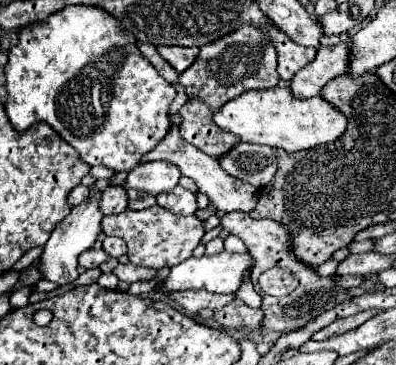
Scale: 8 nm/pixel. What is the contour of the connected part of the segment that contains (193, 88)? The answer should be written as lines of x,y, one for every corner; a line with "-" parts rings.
243,23
233,33
203,45
199,57
187,71
183,71
183,75
179,75
179,81
189,95
189,101
179,111
183,117
183,123
181,123
183,139
187,139
191,145
201,149
203,153
207,153
215,159
221,159
241,139
237,135
221,131
211,119
213,113
219,111
223,107
223,103
239,97
245,91
273,89
279,81
277,51
275,51
273,43
269,41
269,37
259,27
255,27
251,23

